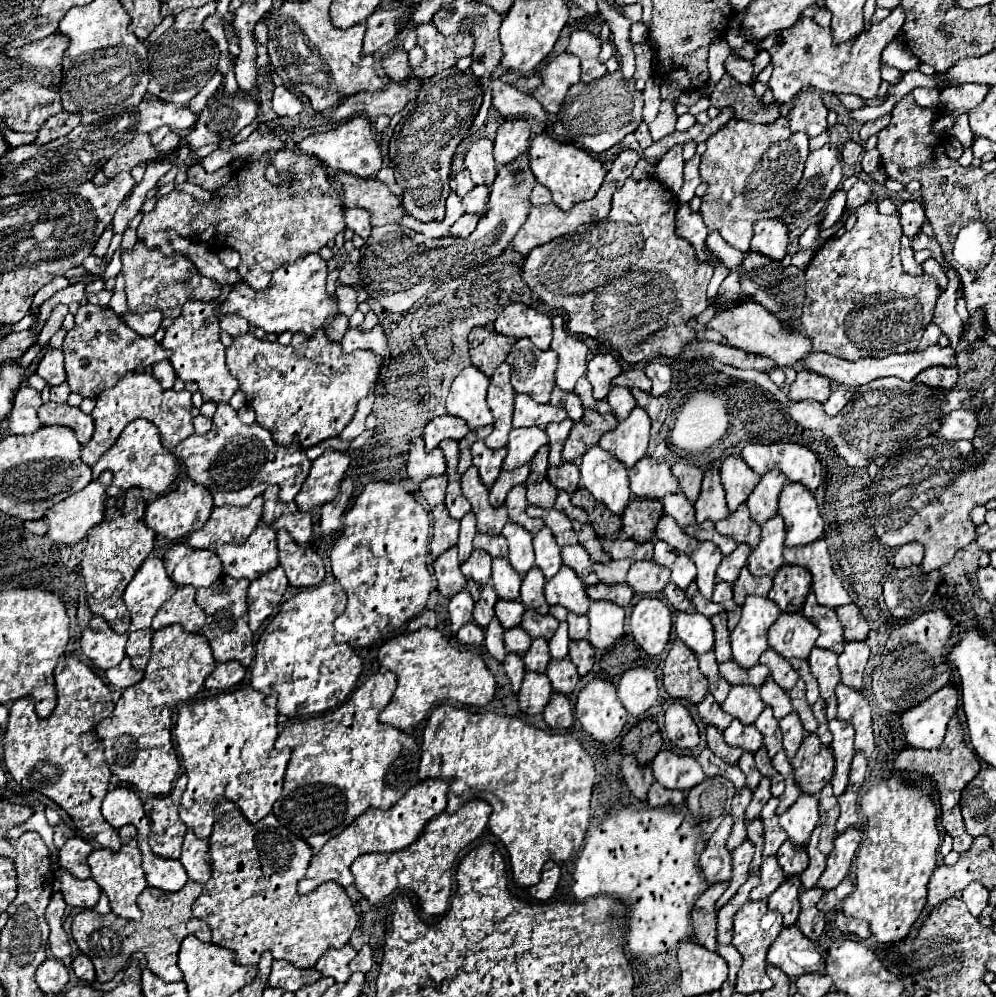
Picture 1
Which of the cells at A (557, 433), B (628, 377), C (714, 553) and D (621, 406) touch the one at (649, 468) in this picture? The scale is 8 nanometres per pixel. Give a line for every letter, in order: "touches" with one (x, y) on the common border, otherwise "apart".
A: apart
B: apart
C: apart
D: apart

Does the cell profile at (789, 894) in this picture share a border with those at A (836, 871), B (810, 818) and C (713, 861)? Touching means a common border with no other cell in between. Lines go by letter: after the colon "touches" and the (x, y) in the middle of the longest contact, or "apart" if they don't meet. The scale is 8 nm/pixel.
A: apart
B: apart
C: apart

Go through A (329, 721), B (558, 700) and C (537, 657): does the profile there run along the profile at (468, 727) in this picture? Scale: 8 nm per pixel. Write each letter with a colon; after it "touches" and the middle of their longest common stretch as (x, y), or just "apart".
A: touches (419, 761)
B: touches (560, 730)
C: apart

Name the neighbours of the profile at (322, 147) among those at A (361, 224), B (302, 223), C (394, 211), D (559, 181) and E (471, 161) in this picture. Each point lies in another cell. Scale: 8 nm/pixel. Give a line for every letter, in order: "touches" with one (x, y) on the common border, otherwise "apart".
A: apart
B: touches (316, 157)
C: touches (353, 174)
D: apart
E: apart

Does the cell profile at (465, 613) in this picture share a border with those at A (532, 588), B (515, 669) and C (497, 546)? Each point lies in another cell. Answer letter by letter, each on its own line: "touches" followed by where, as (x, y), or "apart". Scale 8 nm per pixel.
A: apart
B: apart
C: apart

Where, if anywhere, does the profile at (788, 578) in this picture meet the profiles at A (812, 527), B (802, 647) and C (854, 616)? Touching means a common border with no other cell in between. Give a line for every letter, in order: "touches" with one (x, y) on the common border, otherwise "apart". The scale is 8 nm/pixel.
A: apart
B: touches (791, 612)
C: apart

